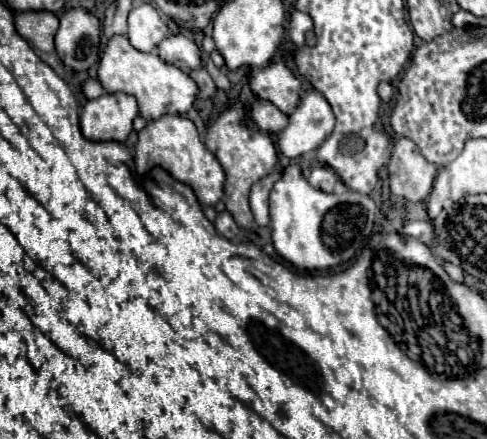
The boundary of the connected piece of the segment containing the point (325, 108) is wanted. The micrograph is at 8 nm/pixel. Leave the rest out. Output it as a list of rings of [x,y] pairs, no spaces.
[[[311,90],[301,96],[297,110],[289,116],[287,128],[279,134],[279,150],[287,158],[313,152],[333,132],[333,126],[335,116],[329,102],[317,90]]]

